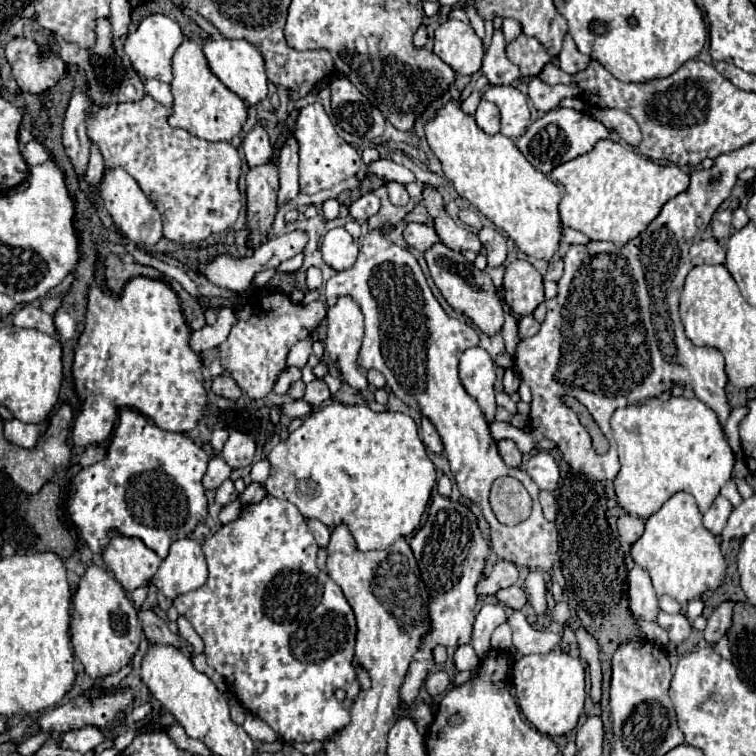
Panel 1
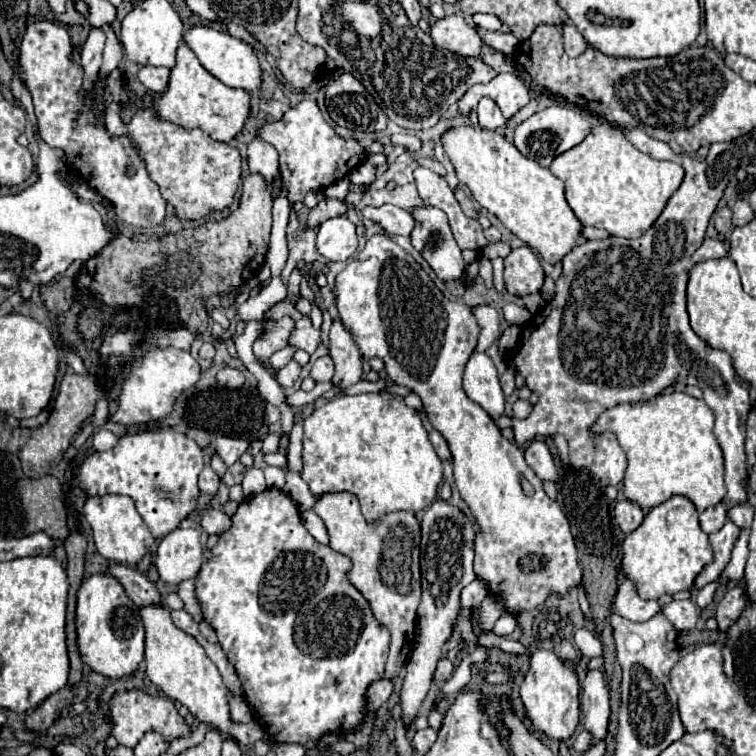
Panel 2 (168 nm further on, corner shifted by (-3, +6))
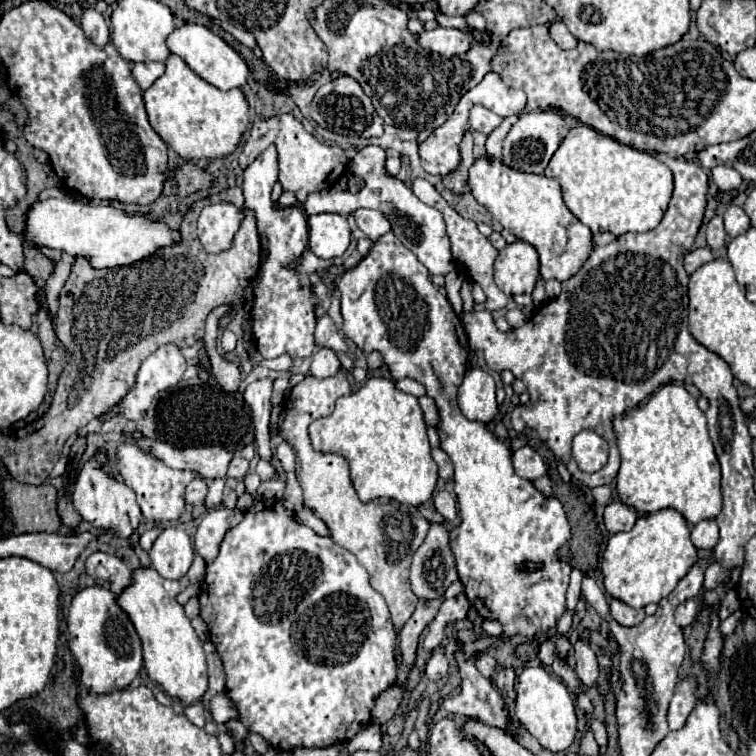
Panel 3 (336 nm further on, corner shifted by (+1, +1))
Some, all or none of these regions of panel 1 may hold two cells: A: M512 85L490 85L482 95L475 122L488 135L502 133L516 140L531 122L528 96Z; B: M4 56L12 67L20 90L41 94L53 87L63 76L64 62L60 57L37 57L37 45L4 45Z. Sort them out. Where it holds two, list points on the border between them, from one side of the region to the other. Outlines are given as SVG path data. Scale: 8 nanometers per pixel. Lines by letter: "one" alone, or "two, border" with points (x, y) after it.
A: two, border (481, 99), (492, 102), (498, 108), (500, 132)
B: one

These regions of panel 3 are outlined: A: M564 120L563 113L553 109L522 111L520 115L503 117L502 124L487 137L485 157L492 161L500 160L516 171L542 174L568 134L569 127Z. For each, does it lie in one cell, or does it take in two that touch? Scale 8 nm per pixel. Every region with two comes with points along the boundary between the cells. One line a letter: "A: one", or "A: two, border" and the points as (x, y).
A: two, border (519, 115), (505, 134), (500, 159)

